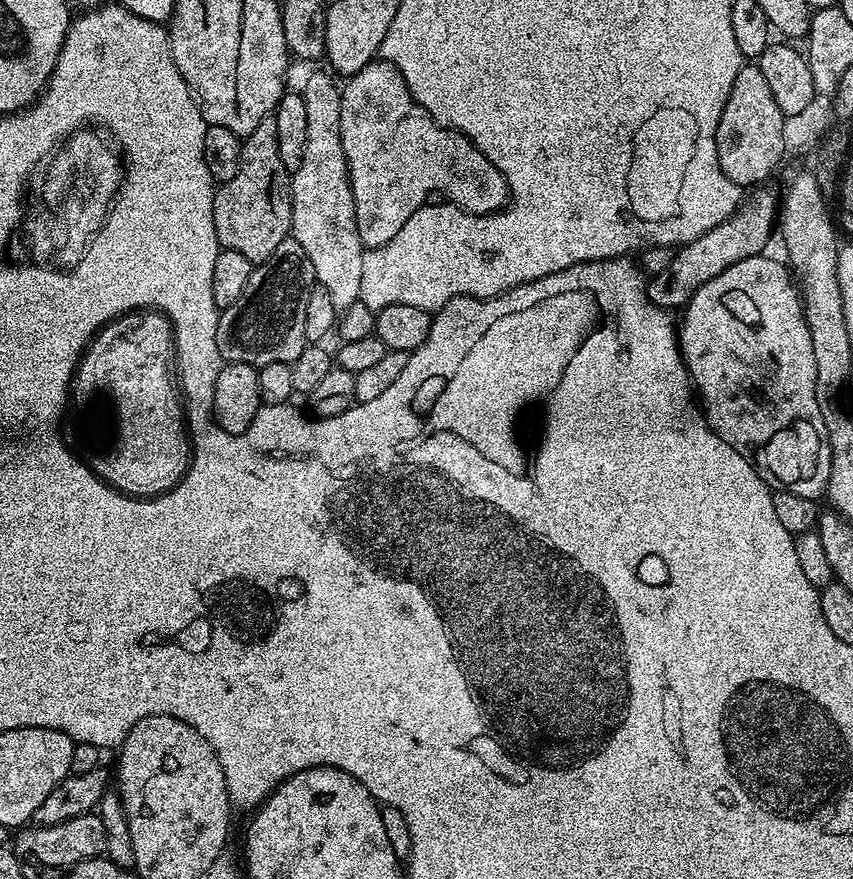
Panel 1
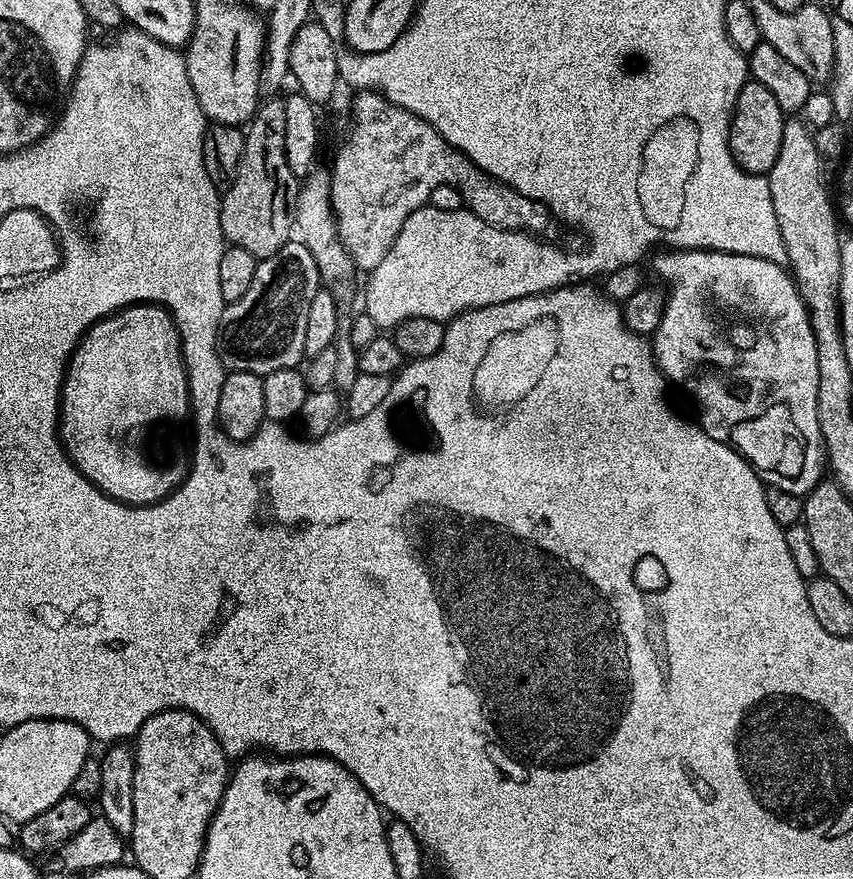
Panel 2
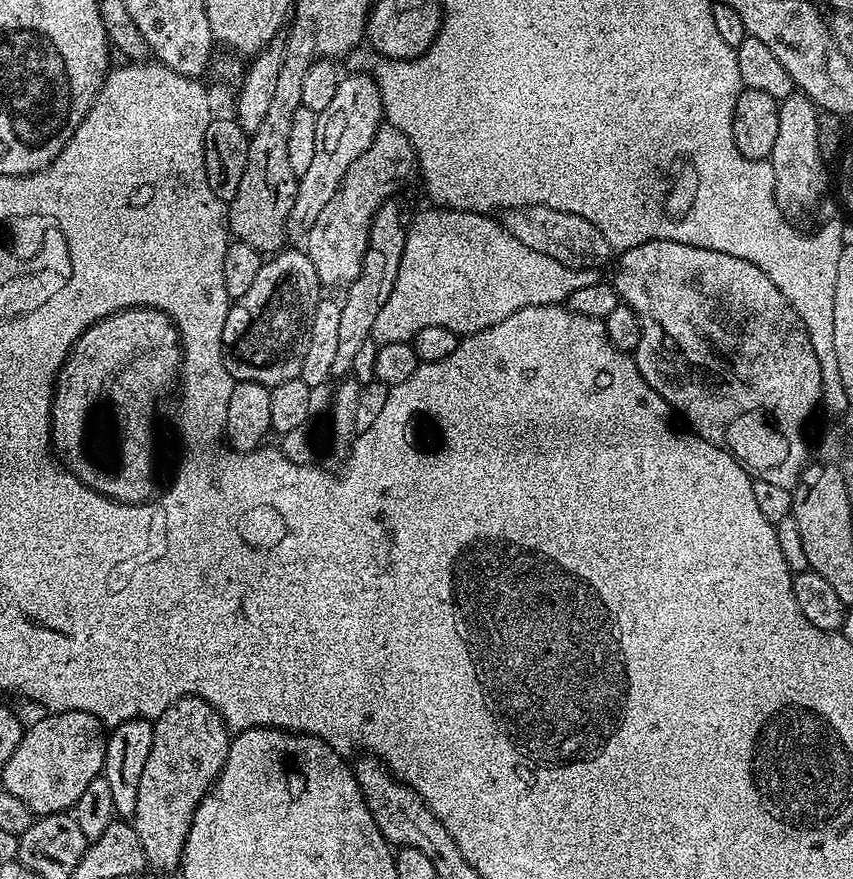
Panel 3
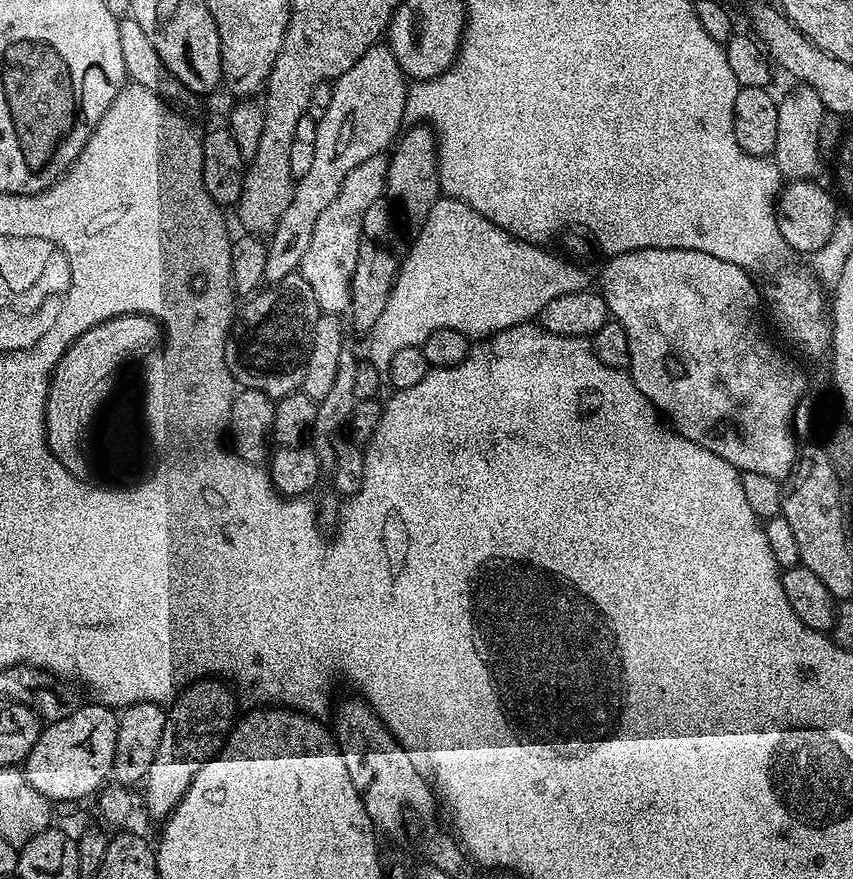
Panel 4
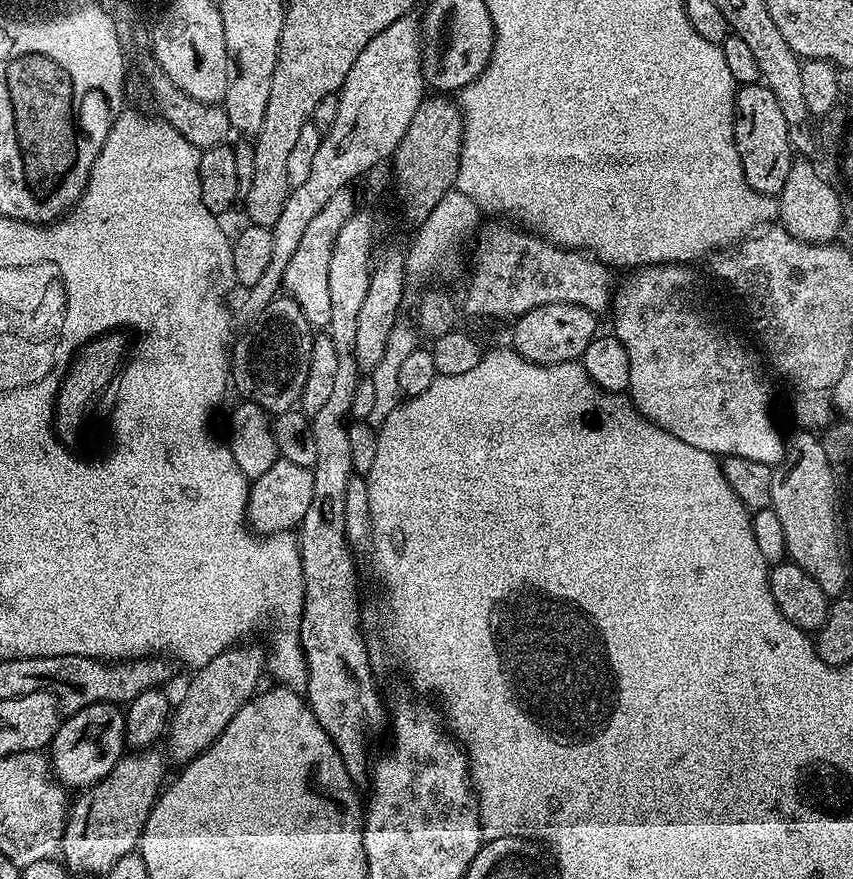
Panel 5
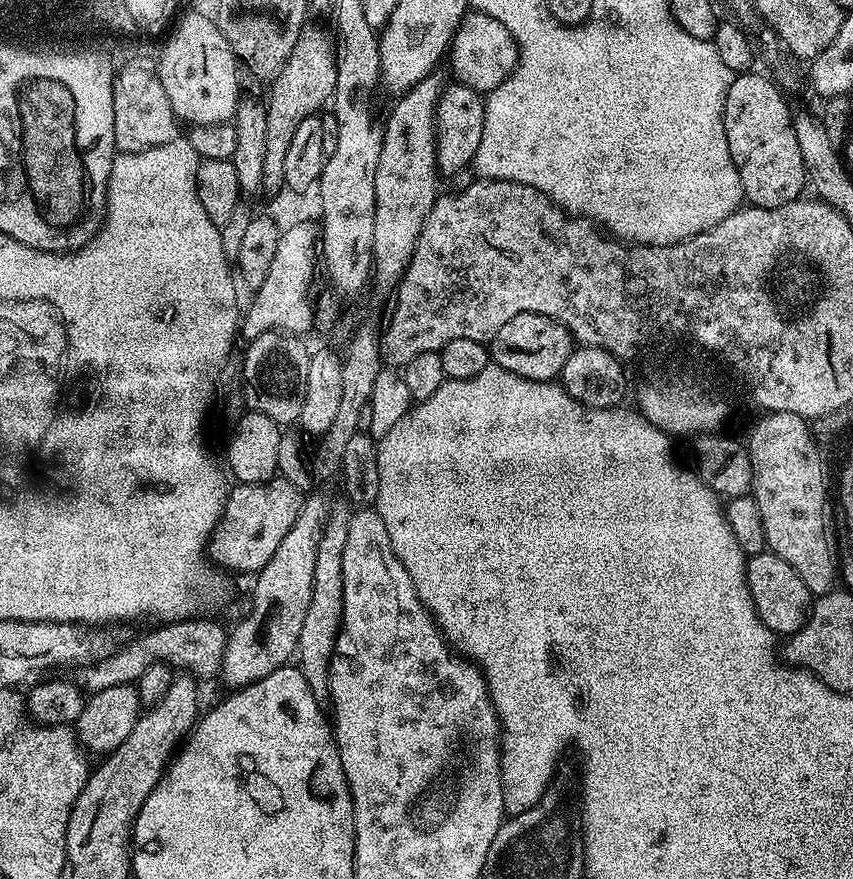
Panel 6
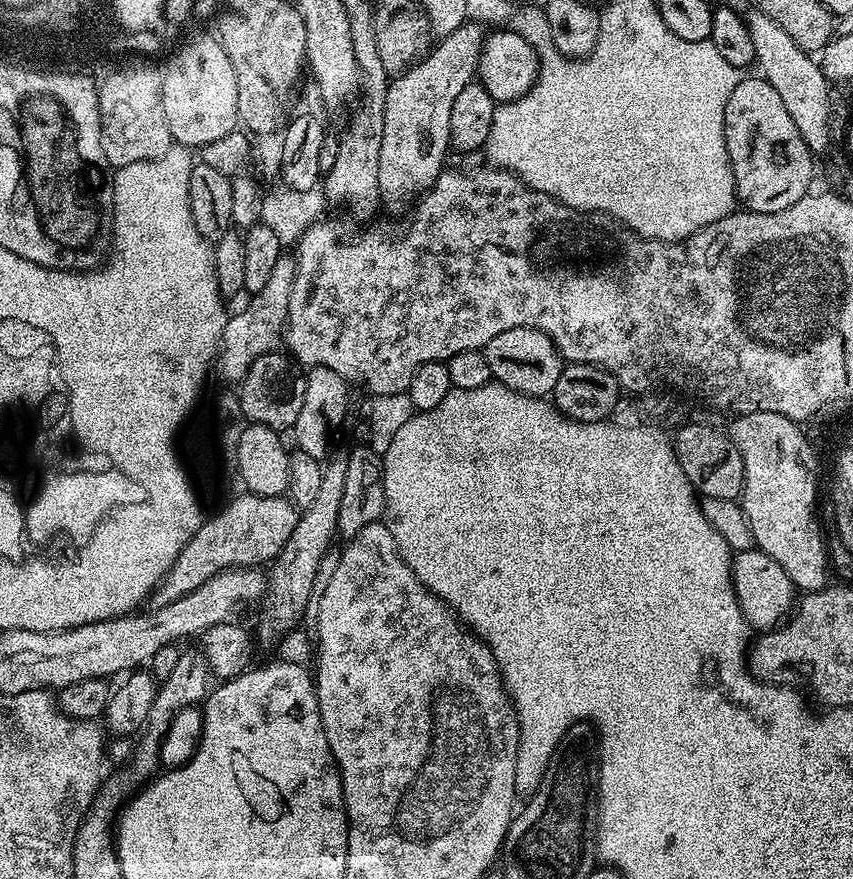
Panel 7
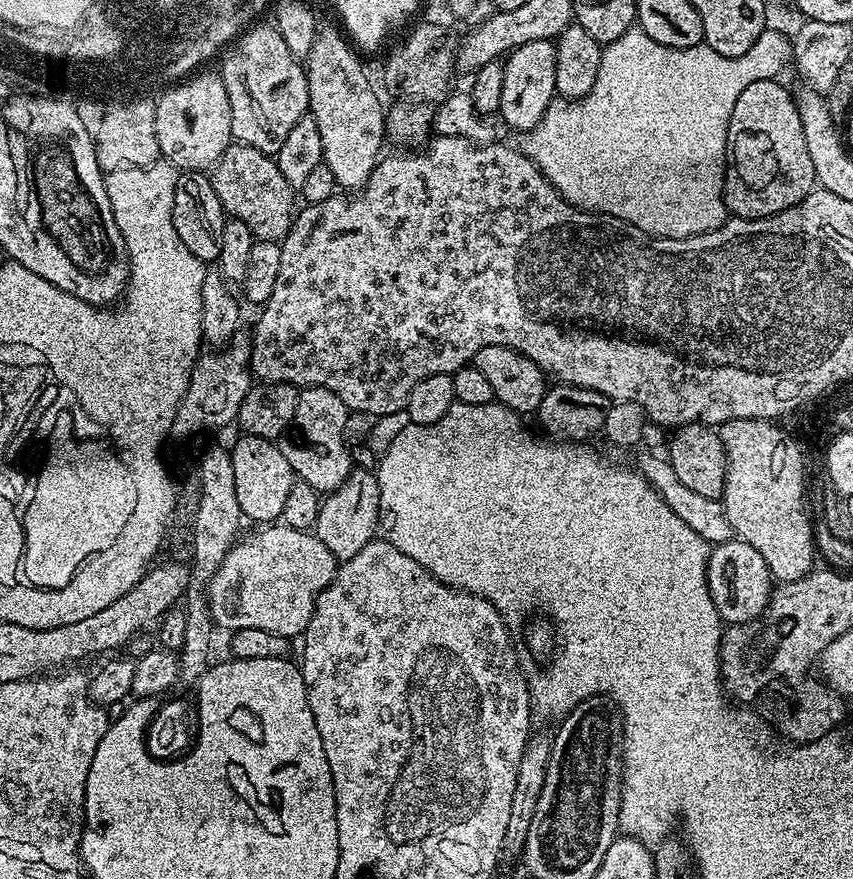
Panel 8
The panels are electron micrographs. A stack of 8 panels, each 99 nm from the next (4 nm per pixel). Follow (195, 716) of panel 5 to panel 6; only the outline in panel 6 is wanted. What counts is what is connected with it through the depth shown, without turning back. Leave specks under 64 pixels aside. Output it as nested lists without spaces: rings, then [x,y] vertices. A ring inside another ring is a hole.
[[[312,496],[303,501],[300,506],[298,518],[294,518],[294,526],[286,538],[282,538],[282,543],[278,545],[278,550],[262,566],[259,572],[255,573],[256,585],[252,588],[252,609],[241,618],[236,624],[236,629],[227,633],[224,641],[224,657],[220,662],[218,671],[219,679],[228,680],[229,689],[244,688],[247,684],[258,682],[266,678],[266,674],[274,674],[274,670],[285,667],[288,660],[297,655],[300,646],[300,635],[302,634],[302,621],[306,618],[306,610],[309,606],[310,594],[314,582],[314,554],[317,550],[320,529],[324,527],[324,517],[326,515],[326,504],[323,504],[318,497]]]

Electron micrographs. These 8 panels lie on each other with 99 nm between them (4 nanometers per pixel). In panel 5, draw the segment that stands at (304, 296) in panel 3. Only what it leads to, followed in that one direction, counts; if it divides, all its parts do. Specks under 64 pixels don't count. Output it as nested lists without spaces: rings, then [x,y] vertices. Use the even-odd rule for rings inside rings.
[[[280,294],[262,311],[262,316],[240,334],[240,337],[235,337],[230,348],[230,380],[234,388],[236,384],[247,403],[262,406],[269,414],[293,411],[299,405],[302,386],[306,386],[306,370],[310,366],[310,346],[314,335],[313,326],[302,306],[291,296]]]

